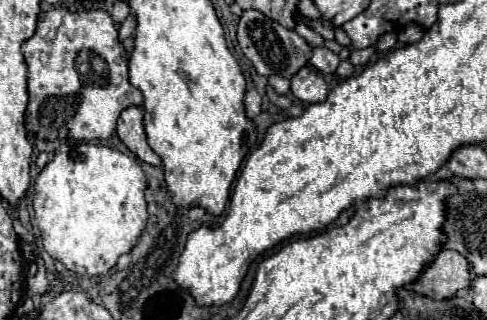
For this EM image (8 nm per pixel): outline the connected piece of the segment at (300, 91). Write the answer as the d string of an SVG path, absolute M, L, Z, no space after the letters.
M301 68L291 78L291 92L305 104L317 104L327 98L327 84L323 76L319 76L311 68Z

